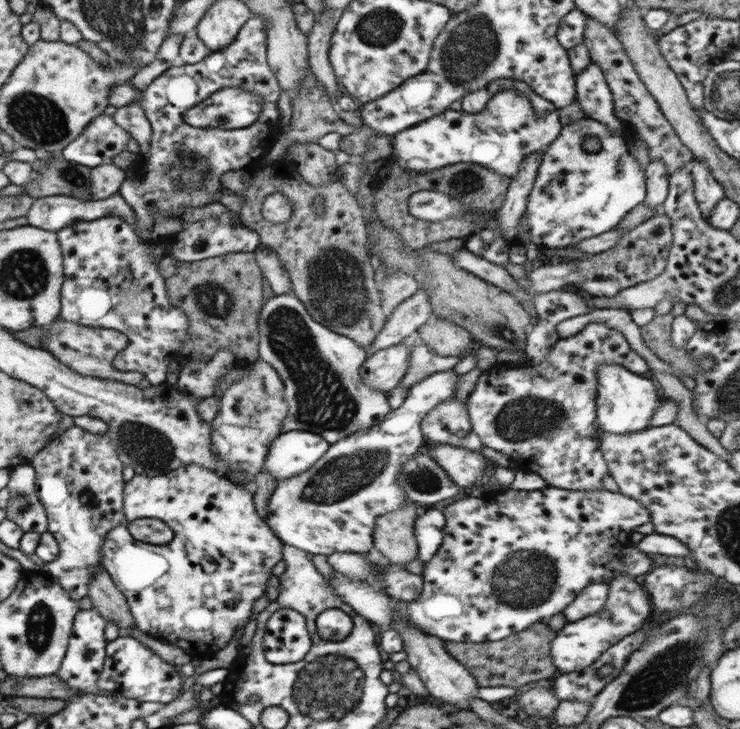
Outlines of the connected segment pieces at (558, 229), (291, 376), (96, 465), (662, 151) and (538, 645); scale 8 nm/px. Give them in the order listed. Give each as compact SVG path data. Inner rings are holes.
M584 118L561 128L561 134L549 145L541 158L537 177L527 198L526 225L530 228L530 240L539 248L566 248L578 244L582 239L602 235L621 224L628 212L642 204L646 198L645 171L630 154L622 134L611 130L596 120ZM584 136L600 139L599 152L588 153L582 149Z
M294 292L274 295L265 301L259 313L258 334L259 358L270 364L284 383L288 414L282 420L282 432L314 432L334 444L360 429L380 423L391 411L388 394L376 391L362 381L361 368L370 354L354 340L332 332L326 325L314 320Z
M73 426L64 431L62 434L58 435L56 438L52 439L46 447L42 448L42 450L38 451L32 460L28 462L28 464L32 465L35 470L35 485L36 492L38 493L38 498L46 510L47 516L50 518L48 521L48 531L54 535L54 538L58 541L58 546L60 549L60 554L58 554L58 558L56 560L52 560L52 562L39 562L39 565L46 571L46 574L53 579L55 579L60 585L61 588L68 594L69 598L72 598L74 601L80 601L82 598L88 595L88 584L91 582L91 578L93 578L93 573L97 570L97 566L101 566L100 559L102 559L102 541L104 541L104 535L110 531L110 529L114 529L114 527L120 525L122 521L126 521L124 518L124 510L123 510L123 500L124 500L124 480L122 480L122 461L118 459L118 453L116 453L116 444L112 441L112 437L110 437L110 430L104 431L104 433L100 434L92 434L84 428L78 428L78 426Z
M586 15L586 29L584 29L584 44L590 52L590 58L604 71L606 83L613 95L613 114L624 124L632 126L640 137L648 144L651 161L660 160L667 168L668 176L681 166L690 164L694 159L692 152L678 139L670 122L662 115L657 101L648 92L640 80L638 72L634 70L626 50L619 37L612 28L596 21L594 17Z
M538 621L523 632L508 636L506 639L484 643L444 642L446 652L464 665L480 687L508 686L512 688L529 687L533 682L550 680L557 675L557 668L551 658L551 643L557 632L545 622Z

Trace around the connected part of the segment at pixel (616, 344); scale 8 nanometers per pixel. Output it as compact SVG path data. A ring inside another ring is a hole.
M590 322L577 334L568 338L558 339L558 342L556 342L552 348L552 352L548 354L548 358L542 360L543 362L541 364L532 365L526 361L527 359L523 361L523 366L520 366L520 364L496 364L492 369L484 371L483 374L478 377L478 382L474 390L472 390L470 396L465 400L468 406L468 414L470 414L473 432L482 439L482 446L488 446L488 448L492 448L492 450L503 452L514 462L518 460L525 462L526 472L539 474L550 487L564 488L564 490L602 490L602 480L604 480L606 476L609 476L609 472L608 465L602 456L602 452L600 452L600 442L598 442L598 432L596 431L596 397L598 396L598 382L595 374L596 368L603 366L603 364L620 364L623 368L630 370L630 372L642 375L642 373L649 370L646 360L640 357L640 355L628 345L624 334L608 327L605 323Z

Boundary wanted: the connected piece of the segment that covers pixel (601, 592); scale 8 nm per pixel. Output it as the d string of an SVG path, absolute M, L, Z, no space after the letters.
M590 584L561 613L568 621L586 619L605 608L609 596L609 584Z

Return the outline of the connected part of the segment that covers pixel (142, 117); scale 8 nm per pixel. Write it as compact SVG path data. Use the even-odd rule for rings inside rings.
M132 102L117 109L113 115L114 122L124 128L130 137L139 142L140 160L145 160L146 152L149 152L152 130L144 108L140 105L140 102Z

